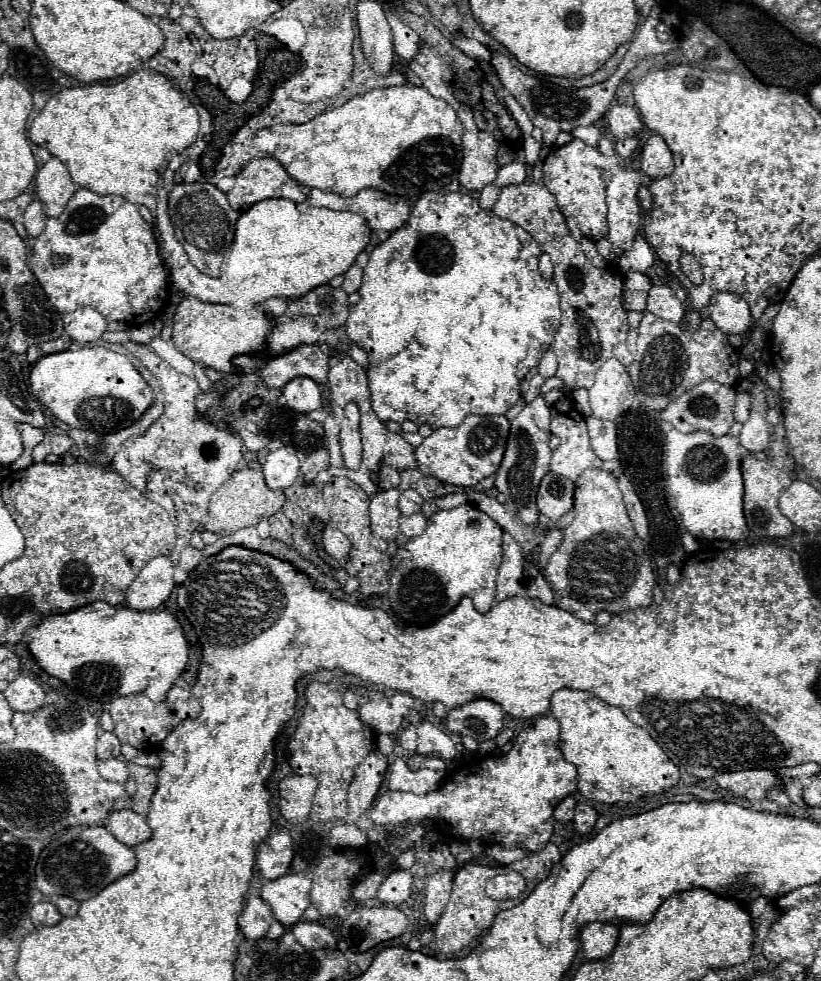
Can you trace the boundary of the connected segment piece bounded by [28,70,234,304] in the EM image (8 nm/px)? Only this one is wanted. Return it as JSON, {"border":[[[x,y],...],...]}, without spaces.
{"border":[[[136,70],[120,82],[90,82],[74,88],[64,88],[62,92],[54,94],[44,106],[44,110],[30,122],[28,136],[34,144],[50,150],[52,156],[64,162],[68,166],[72,180],[80,188],[88,188],[96,194],[120,194],[134,204],[144,204],[150,208],[154,216],[154,236],[158,240],[160,254],[170,268],[170,282],[176,288],[206,304],[232,304],[234,294],[230,292],[230,288],[220,278],[204,276],[190,262],[184,246],[178,242],[174,234],[174,224],[168,216],[168,192],[160,192],[162,184],[158,172],[166,168],[166,162],[172,154],[180,154],[182,150],[190,148],[198,136],[200,122],[196,110],[195,106],[190,104],[189,98],[178,92],[170,80],[152,70]]]}

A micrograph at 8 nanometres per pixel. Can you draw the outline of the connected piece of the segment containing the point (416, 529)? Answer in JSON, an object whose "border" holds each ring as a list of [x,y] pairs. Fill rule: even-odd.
{"border":[[[422,512],[404,514],[404,516],[400,518],[400,530],[402,530],[408,538],[422,534],[422,532],[424,532],[424,528],[426,528],[426,518],[424,518],[424,514],[422,514]]]}

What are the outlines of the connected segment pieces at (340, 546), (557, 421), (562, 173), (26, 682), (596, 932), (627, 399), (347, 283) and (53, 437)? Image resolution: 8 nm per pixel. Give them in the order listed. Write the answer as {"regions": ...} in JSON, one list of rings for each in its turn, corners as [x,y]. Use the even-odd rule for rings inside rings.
{"regions":[[[[326,526],[326,530],[324,530],[322,536],[324,536],[324,548],[326,548],[326,552],[332,554],[334,558],[338,558],[340,562],[344,562],[344,554],[348,552],[346,536],[342,536],[336,526]]],[[[552,406],[552,414],[558,414],[556,418],[550,420],[550,434],[560,438],[560,448],[552,452],[550,460],[550,470],[554,474],[566,476],[576,480],[582,470],[590,466],[602,466],[602,460],[594,454],[590,442],[588,442],[588,432],[586,432],[586,422],[578,418],[578,410],[570,410],[574,418],[568,414],[562,414],[558,408]]],[[[572,140],[566,146],[554,148],[542,168],[542,182],[544,186],[556,196],[558,210],[564,216],[572,216],[578,220],[582,234],[594,242],[606,238],[606,202],[604,202],[604,188],[612,178],[612,170],[606,164],[604,154],[584,144],[582,140]]],[[[24,674],[14,678],[4,690],[4,696],[14,712],[32,712],[40,708],[42,702],[46,702],[48,694],[50,692],[44,692],[32,678]]],[[[592,922],[582,930],[582,950],[588,960],[604,960],[608,958],[618,944],[620,930],[616,924]]],[[[608,358],[600,364],[594,384],[588,388],[590,408],[596,418],[616,420],[636,400],[636,388],[632,384],[628,368],[616,358]]],[[[354,262],[348,272],[344,274],[344,292],[350,294],[350,292],[356,292],[362,284],[362,266],[358,262]]],[[[48,428],[44,440],[34,448],[34,462],[44,462],[48,456],[64,456],[72,448],[72,438],[60,428]]]]}

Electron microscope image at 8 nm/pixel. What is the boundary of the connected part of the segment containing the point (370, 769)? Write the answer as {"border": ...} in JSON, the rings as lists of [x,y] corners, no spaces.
{"border":[[[372,748],[356,768],[356,776],[348,788],[348,814],[358,816],[370,809],[388,770],[388,758]]]}

